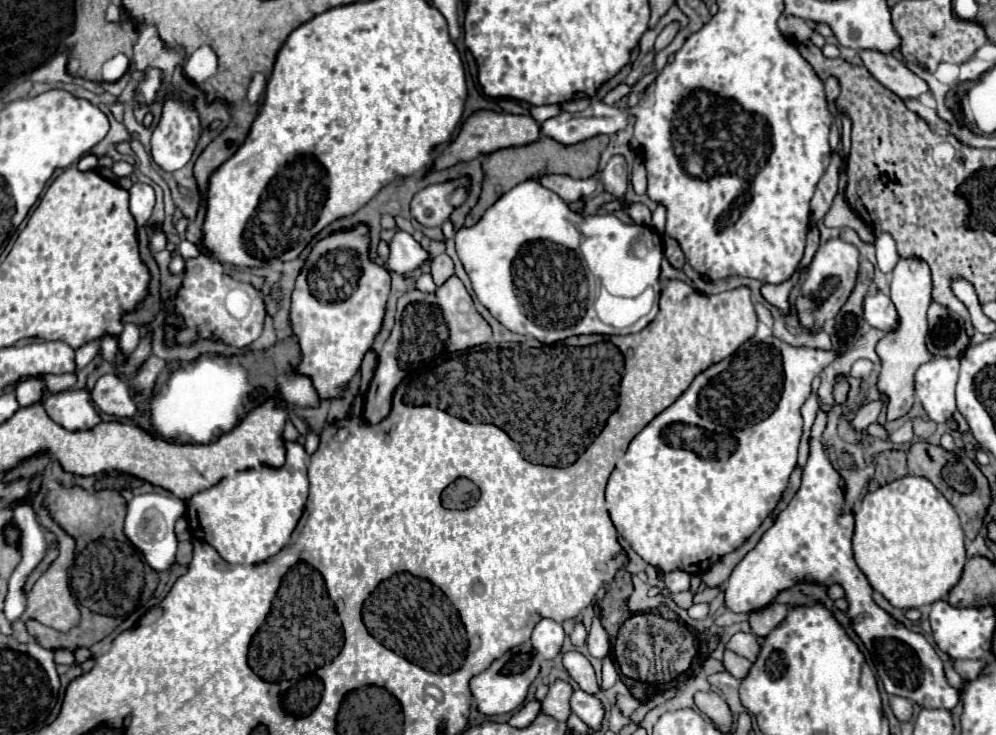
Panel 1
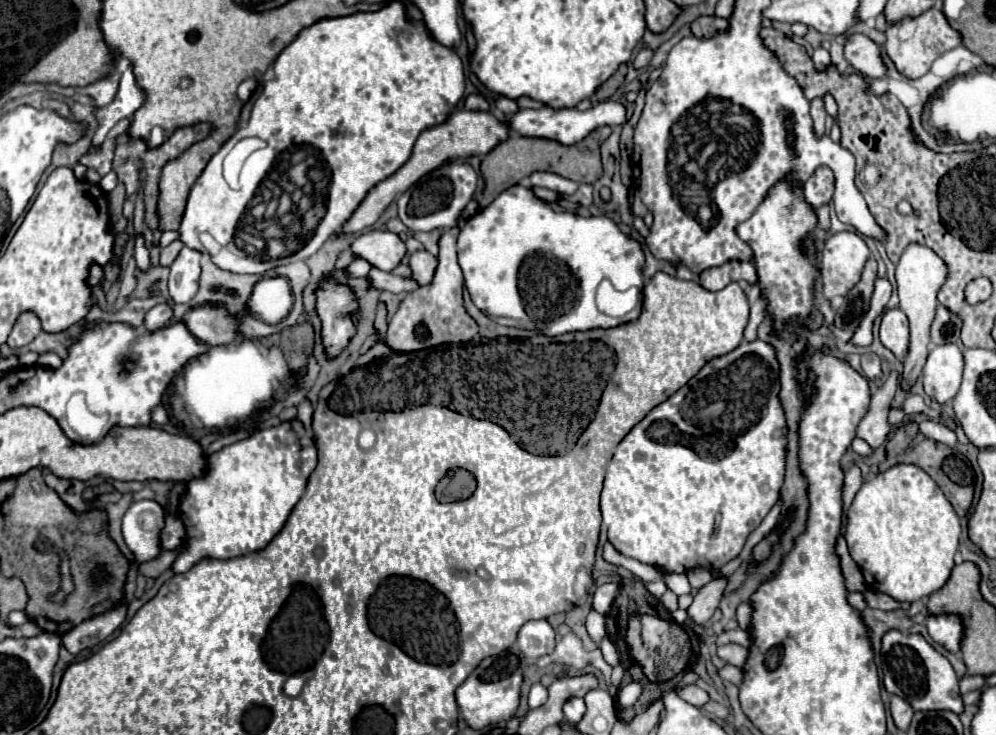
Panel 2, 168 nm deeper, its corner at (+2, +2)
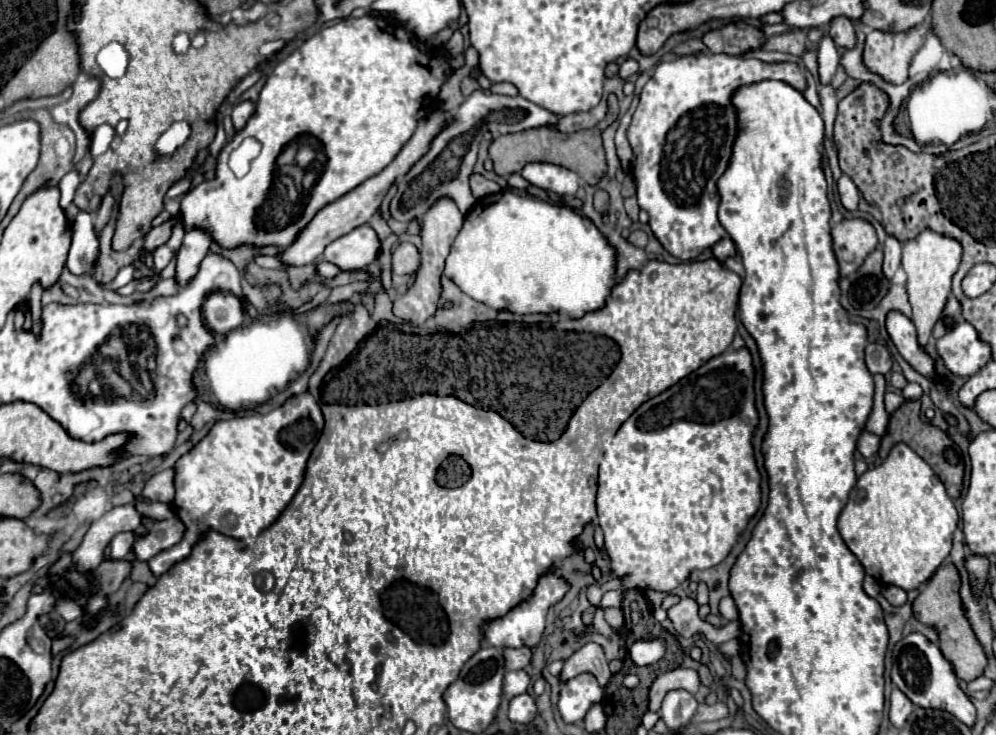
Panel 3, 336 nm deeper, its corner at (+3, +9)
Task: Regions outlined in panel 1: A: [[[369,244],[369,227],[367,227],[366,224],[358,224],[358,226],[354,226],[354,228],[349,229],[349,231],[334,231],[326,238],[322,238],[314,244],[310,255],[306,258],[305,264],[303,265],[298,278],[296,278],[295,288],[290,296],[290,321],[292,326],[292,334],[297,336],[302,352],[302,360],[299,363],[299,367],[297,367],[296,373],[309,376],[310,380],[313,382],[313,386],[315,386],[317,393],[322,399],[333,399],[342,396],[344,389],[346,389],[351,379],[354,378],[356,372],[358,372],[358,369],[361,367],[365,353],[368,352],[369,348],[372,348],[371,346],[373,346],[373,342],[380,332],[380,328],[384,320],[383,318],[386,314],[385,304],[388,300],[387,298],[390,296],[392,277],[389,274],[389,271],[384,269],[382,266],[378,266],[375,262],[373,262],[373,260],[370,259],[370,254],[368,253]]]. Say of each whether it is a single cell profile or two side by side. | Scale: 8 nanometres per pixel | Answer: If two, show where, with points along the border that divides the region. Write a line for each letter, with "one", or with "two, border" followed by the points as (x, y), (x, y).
A: one

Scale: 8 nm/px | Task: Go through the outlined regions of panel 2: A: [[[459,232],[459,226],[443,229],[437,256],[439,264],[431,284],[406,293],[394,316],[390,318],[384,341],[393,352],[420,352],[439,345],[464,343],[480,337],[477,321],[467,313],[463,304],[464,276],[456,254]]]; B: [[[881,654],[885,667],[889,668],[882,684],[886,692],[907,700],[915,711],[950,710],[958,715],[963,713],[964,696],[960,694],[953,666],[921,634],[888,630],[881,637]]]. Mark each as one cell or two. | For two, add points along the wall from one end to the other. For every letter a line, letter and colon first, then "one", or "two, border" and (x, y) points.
A: one
B: one

